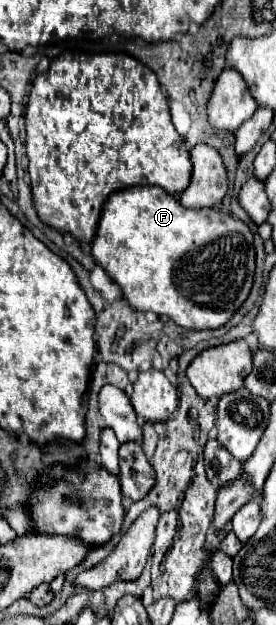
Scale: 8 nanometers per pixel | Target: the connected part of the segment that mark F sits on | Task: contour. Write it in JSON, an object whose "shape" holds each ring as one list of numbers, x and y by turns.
{"shape":[[134,186,134,188,126,188,122,192,114,192,108,202,104,204,104,212,98,224,98,234,92,240,92,256,96,258,96,262,112,276,112,280,122,288,124,298,130,302,130,306,134,306,134,310,146,312,152,310,162,318,174,320,176,324,180,324,182,328,188,330,208,330,208,328,222,328,244,304,244,300,248,298,252,284,254,284,254,268,256,268,256,250,254,250,254,234,250,230,248,224,244,224,242,220,234,218,232,214,224,214,218,208,200,208,200,210,192,210,192,208,184,208,180,204,180,200,176,200,172,194,168,194,166,190,162,190,160,186]]}

